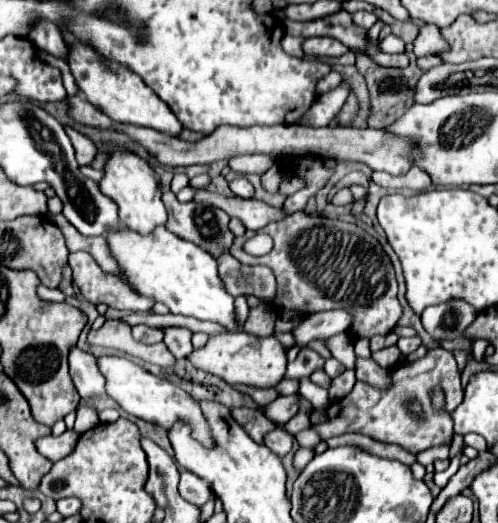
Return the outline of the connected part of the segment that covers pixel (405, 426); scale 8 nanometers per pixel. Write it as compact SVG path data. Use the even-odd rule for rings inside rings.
M441 347L431 349L431 353L427 353L423 359L417 359L407 367L399 365L399 367L391 369L391 379L393 379L393 385L385 391L375 389L375 387L371 387L363 381L357 381L353 391L347 397L331 403L329 409L327 409L327 419L313 425L313 429L321 437L321 443L313 447L313 453L319 455L319 453L327 451L325 441L333 435L343 435L343 433L369 435L375 441L399 445L413 455L417 455L425 449L437 447L437 445L449 445L451 439L453 439L451 413L463 401L463 389L461 389L455 357ZM433 387L439 387L441 391L447 393L447 401L439 411L433 409L433 405L431 405L429 391L433 391ZM413 397L417 397L421 401L421 405L425 405L425 409L427 409L425 421L413 421L409 417L409 413L405 409L405 401L407 399L413 401Z

